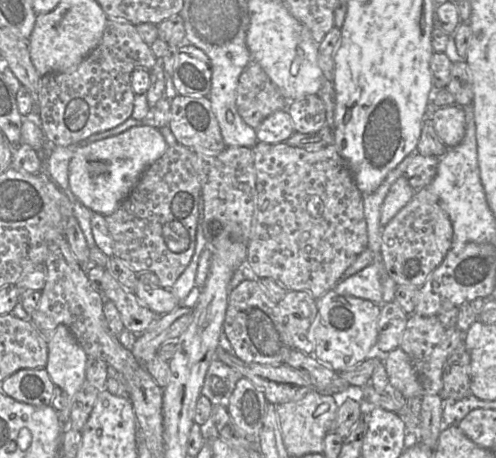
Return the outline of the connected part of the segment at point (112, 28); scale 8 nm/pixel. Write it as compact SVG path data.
M108 20L98 46L75 69L41 77L39 116L46 142L51 146L74 145L131 118L135 98L131 74L137 68L151 69L156 62L135 25Z

